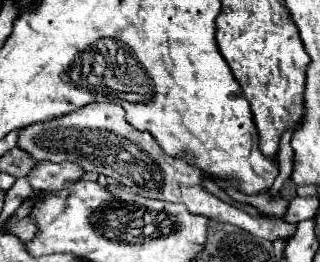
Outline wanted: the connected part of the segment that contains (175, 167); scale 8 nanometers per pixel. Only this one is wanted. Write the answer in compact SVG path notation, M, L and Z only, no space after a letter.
M92 103L60 119L28 125L20 129L18 147L28 151L36 161L80 161L86 171L112 177L142 197L182 203L194 215L204 215L218 223L236 225L260 239L288 239L296 231L296 225L292 223L286 223L282 219L268 219L264 215L248 215L246 211L208 193L202 183L202 171L196 165L188 163L182 157L166 155L156 139L148 131L134 129L126 121L124 109L114 103Z

